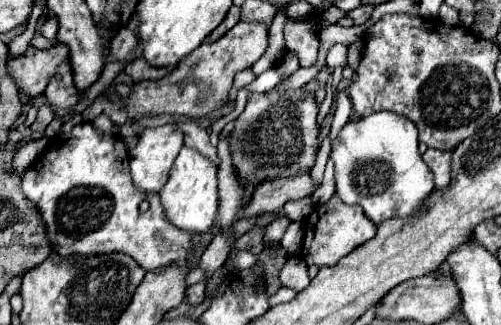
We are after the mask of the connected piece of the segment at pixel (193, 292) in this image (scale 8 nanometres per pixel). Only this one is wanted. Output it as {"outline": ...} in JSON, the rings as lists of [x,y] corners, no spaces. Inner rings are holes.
{"outline":[[[198,282],[198,284],[194,284],[194,286],[188,288],[186,294],[188,294],[188,302],[190,302],[192,306],[196,306],[196,304],[202,302],[202,298],[204,298],[204,288],[206,288],[204,282]]]}

